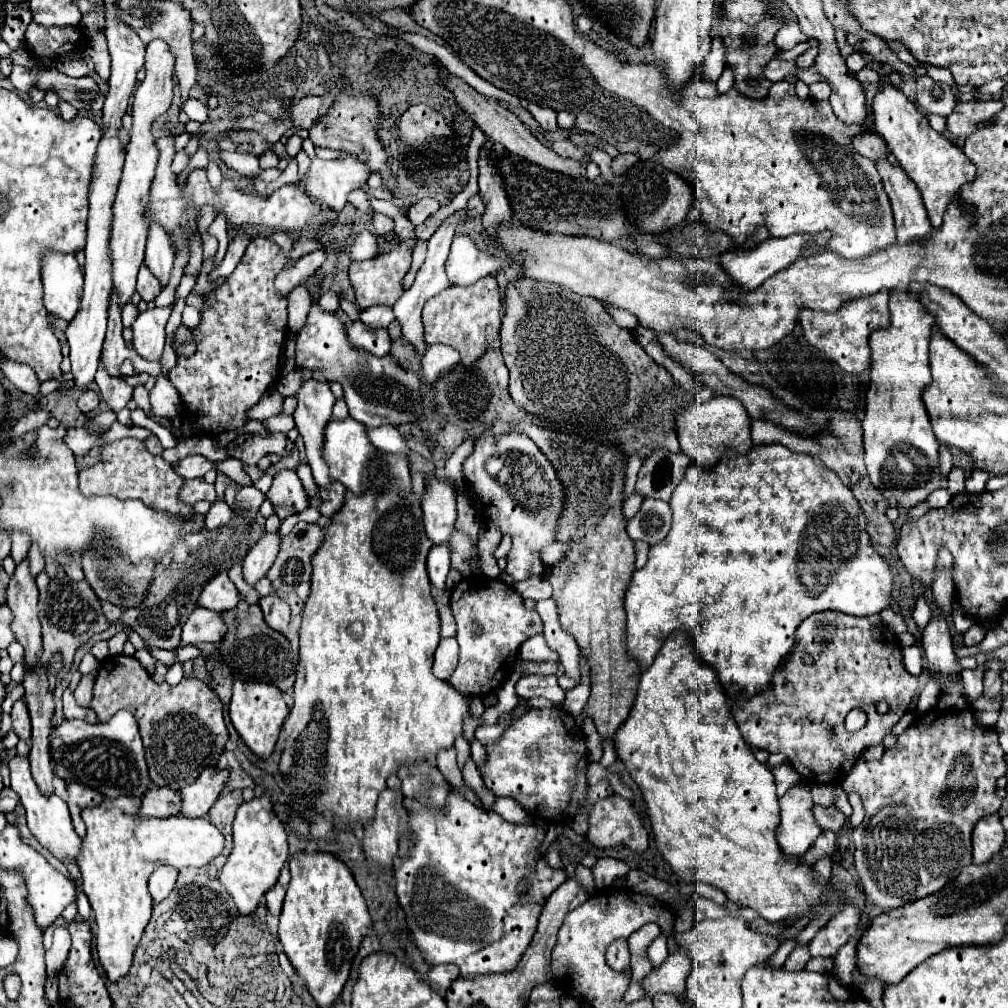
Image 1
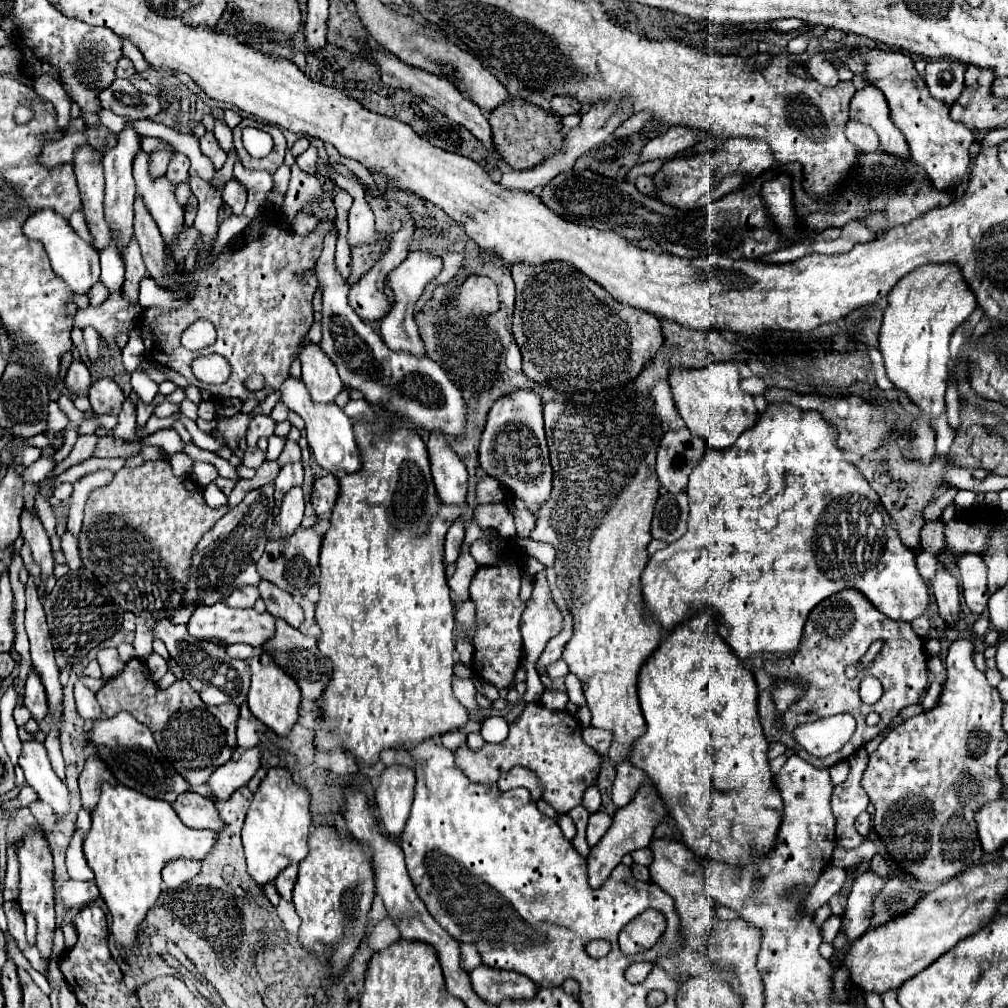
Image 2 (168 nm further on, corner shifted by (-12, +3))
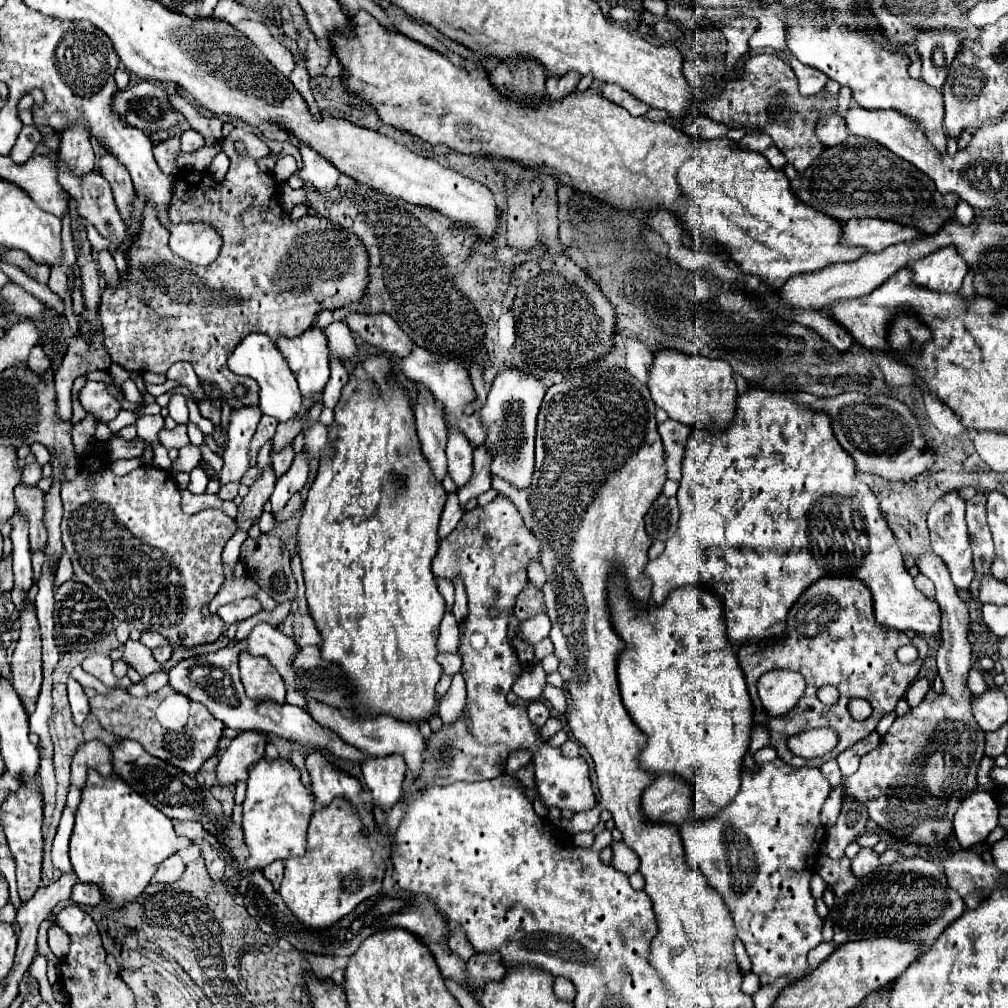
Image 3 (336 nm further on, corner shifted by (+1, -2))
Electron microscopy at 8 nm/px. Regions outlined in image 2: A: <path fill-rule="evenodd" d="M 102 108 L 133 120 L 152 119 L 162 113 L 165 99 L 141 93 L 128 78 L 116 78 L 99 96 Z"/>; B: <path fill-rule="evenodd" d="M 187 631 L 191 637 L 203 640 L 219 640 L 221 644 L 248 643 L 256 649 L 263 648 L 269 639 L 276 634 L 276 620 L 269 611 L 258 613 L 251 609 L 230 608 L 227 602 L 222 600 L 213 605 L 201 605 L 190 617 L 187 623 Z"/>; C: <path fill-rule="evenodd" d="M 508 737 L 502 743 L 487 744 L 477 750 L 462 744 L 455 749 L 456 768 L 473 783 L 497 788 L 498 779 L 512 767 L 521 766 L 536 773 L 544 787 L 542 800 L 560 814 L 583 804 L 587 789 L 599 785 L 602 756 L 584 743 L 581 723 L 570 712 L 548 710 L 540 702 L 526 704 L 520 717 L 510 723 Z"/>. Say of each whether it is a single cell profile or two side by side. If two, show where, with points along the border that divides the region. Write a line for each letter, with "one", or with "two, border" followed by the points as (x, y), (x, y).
A: one
B: one
C: one

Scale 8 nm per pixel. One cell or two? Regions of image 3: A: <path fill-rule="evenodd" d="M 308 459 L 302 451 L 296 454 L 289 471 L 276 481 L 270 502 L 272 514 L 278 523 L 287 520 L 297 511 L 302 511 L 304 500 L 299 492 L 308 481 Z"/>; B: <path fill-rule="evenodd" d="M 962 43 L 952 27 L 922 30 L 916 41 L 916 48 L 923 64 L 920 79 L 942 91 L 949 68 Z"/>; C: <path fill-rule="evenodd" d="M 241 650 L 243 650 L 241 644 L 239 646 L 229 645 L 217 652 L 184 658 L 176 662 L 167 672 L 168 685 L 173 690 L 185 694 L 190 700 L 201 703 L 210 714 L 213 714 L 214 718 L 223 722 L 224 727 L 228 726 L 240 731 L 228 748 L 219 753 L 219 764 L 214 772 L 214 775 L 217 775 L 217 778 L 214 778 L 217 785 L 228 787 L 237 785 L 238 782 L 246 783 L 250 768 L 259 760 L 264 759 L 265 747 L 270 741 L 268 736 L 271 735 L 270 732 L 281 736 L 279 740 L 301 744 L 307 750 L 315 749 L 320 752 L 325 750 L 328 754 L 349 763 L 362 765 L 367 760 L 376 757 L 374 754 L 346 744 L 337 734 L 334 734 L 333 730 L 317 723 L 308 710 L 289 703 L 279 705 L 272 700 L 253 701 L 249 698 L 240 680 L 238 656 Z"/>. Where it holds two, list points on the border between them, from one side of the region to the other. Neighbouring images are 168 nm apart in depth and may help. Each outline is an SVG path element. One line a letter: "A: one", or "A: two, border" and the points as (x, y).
A: two, border (298, 493), (296, 492), (286, 502), (284, 507), (274, 515)
B: one
C: two, border (240, 731), (257, 730), (267, 735)

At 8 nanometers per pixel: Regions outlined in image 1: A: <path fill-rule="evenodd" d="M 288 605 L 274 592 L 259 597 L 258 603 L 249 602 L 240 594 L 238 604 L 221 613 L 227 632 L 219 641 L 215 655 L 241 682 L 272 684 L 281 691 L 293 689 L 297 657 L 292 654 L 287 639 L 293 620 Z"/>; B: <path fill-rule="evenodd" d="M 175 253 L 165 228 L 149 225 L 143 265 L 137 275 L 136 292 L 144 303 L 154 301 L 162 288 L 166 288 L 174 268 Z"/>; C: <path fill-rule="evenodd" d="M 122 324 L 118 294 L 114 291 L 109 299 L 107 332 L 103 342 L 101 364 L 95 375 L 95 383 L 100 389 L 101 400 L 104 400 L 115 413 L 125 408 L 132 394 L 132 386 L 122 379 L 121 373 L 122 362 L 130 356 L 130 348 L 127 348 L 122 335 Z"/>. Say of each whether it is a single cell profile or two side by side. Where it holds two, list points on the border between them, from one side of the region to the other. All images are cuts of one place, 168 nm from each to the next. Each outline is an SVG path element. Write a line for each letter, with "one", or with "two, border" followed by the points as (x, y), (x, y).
A: two, border (258, 603), (263, 620), (286, 638)
B: two, border (143, 265), (158, 281), (161, 288)
C: two, border (102, 362), (102, 367), (111, 376), (121, 377)

